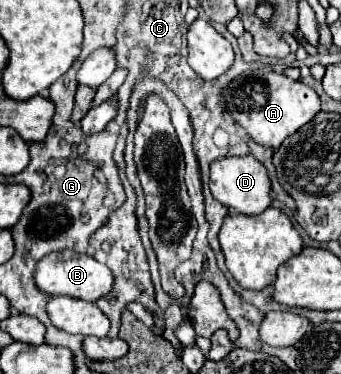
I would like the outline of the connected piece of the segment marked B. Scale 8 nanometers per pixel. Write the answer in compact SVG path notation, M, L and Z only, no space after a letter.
M62 250L60 254L58 252L46 254L36 264L34 280L36 280L38 290L42 290L46 294L52 294L52 296L64 294L64 296L70 296L70 298L86 300L86 302L94 302L94 300L106 296L112 288L112 272L104 264L96 262L92 256L78 254L74 250Z

